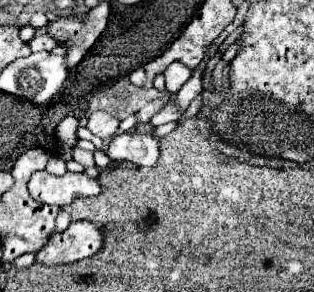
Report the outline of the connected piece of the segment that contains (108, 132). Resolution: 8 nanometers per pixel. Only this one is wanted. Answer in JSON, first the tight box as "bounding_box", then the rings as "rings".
{"bounding_box":[87,112,119,140],"rings":[[[91,112],[87,128],[89,128],[91,134],[95,134],[95,136],[99,136],[99,138],[105,140],[105,138],[113,138],[117,134],[119,120],[113,118],[107,112]]]}

